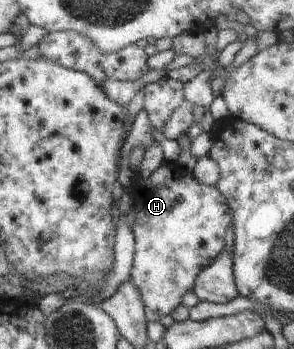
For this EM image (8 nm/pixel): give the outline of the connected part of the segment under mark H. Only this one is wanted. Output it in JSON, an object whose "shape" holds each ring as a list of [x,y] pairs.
{"shape":[[[164,162],[153,174],[146,177],[134,174],[126,191],[133,199],[135,218],[132,224],[136,250],[131,273],[131,282],[141,292],[149,322],[159,322],[159,318],[169,316],[181,306],[181,298],[193,292],[197,277],[204,267],[213,263],[225,251],[225,236],[233,224],[233,210],[220,189],[203,184],[193,173],[178,167],[176,163]]]}

